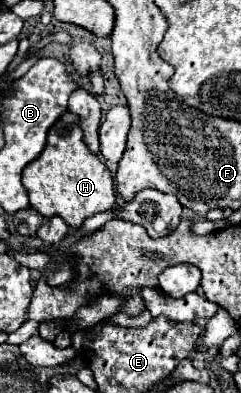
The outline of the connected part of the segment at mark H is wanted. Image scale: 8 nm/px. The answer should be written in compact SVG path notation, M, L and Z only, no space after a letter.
M65 112L59 122L49 130L47 146L39 158L23 170L23 186L29 192L31 206L43 216L59 216L67 222L69 228L81 228L83 222L105 210L113 210L115 206L115 186L109 170L93 156L83 142L83 132L79 128L79 118L71 112Z

